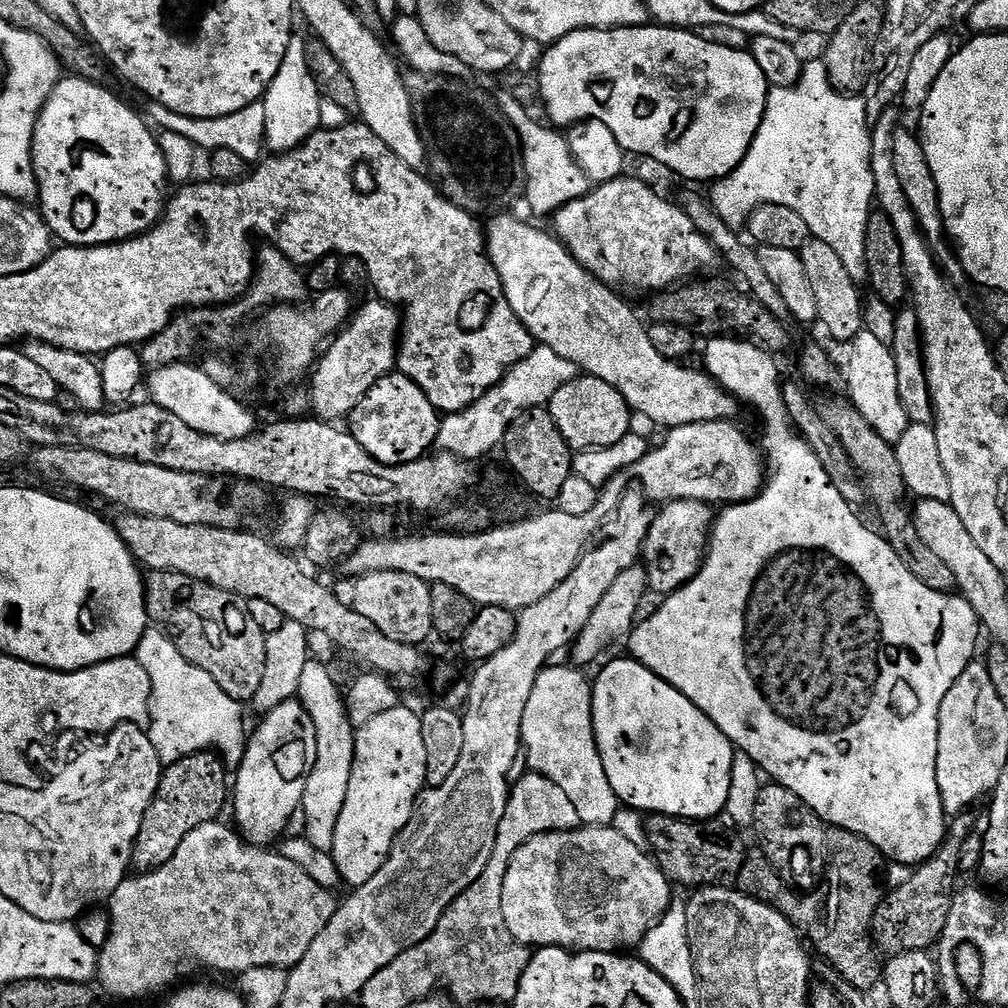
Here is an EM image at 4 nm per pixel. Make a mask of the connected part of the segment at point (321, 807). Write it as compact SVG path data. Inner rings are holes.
M309 658L306 670L302 670L298 699L306 706L318 738L314 770L310 770L310 778L304 791L302 835L310 842L310 846L318 846L318 850L331 852L334 846L334 830L338 830L338 814L342 814L342 806L346 803L346 790L350 790L350 770L354 766L356 733L351 718L348 717L342 688L340 692L335 678L328 673L327 666L319 664L316 658Z

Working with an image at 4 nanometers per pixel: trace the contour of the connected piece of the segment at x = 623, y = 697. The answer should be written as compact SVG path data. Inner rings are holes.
M625 658L625 660L612 660L600 673L592 684L592 717L594 718L594 734L596 735L596 745L602 758L602 766L606 770L606 778L610 778L610 786L614 790L617 801L629 809L641 814L663 814L665 816L681 816L683 820L710 820L719 817L727 809L728 799L730 798L730 786L732 785L732 763L737 754L737 749L733 748L732 743L674 686L670 686L662 678L658 678L646 666L642 666L637 660Z

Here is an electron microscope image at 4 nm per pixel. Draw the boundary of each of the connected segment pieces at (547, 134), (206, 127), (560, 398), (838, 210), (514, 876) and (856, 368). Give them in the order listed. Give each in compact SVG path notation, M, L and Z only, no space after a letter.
M512 96L506 97L505 100L501 99L499 105L504 117L514 126L516 139L520 142L520 154L524 158L523 195L526 197L526 200L528 196L529 210L536 216L551 217L563 204L568 204L572 200L581 200L590 190L590 181L586 173L582 170L582 166L578 166L578 162L568 145L567 135L563 131L549 126L547 123L544 123L545 125L539 124Z
M149 101L147 106L148 112L146 111L146 114L150 120L152 118L151 123L153 125L158 124L164 128L163 131L187 138L197 149L203 150L204 148L206 152L213 152L218 149L232 150L234 154L241 155L243 160L249 164L261 159L260 154L266 144L266 112L263 101L256 101L232 115L222 116L218 119L192 119L189 116L171 111L160 101Z
M577 375L576 379L566 382L566 386L562 386L562 390L554 394L546 407L562 438L566 438L573 450L614 448L623 445L633 431L631 428L634 413L626 398L614 386L598 377Z
M823 59L808 60L804 65L804 73L800 76L800 80L792 88L772 88L768 93L768 105L764 111L762 118L762 126L758 126L758 134L752 139L750 150L746 154L746 158L742 158L742 162L732 171L732 173L723 180L717 180L711 185L712 196L710 195L710 203L716 209L716 213L721 216L727 224L740 226L747 221L752 212L756 208L761 208L763 204L777 204L778 206L790 206L790 210L798 212L799 217L808 225L811 235L815 239L826 242L826 246L832 247L838 258L842 262L842 266L846 266L846 271L850 274L850 278L854 278L857 282L864 282L868 279L868 263L866 262L866 222L868 217L874 211L874 174L870 166L870 150L872 149L872 128L866 114L866 106L864 105L863 95L849 94L847 92L837 92L836 88L830 82L828 70L824 65Z
M581 826L572 829L571 832L543 832L526 841L525 844L512 855L512 861L508 863L506 870L506 882L502 886L502 914L506 918L506 926L510 934L519 944L526 944L533 949L542 948L567 948L569 952L610 952L619 953L621 950L632 950L644 939L649 929L660 920L664 913L672 907L673 881L657 866L655 859L644 848L634 846L630 838L622 838L614 826Z
M868 331L858 333L850 342L848 368L846 366L847 399L886 438L886 442L896 445L906 434L910 423L906 410L902 410L902 398L898 398L898 366L894 366L894 354L891 347L874 338Z

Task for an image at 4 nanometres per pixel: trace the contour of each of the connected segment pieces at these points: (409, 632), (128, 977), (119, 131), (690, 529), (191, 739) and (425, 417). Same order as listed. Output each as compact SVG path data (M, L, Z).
M372 572L369 576L359 577L355 583L356 589L350 595L351 603L358 614L370 618L370 622L374 622L374 626L378 626L386 638L420 646L427 636L433 635L430 585L425 580L401 572Z
M220 823L203 824L190 830L190 834L186 834L186 838L182 838L182 846L178 846L178 850L174 850L174 858L170 858L170 862L166 862L150 872L129 875L120 883L118 890L114 890L112 897L107 900L106 911L112 917L112 925L108 941L98 952L96 974L98 984L101 984L114 999L144 1000L147 996L154 995L155 992L165 991L164 993L167 993L173 986L181 983L179 980L183 976L192 976L195 972L202 971L203 968L208 972L240 972L240 974L246 974L255 968L291 970L298 962L302 962L306 950L310 950L310 942L314 942L314 938L318 938L318 934L322 934L326 922L330 922L330 918L334 918L338 900L332 897L335 896L333 889L318 886L318 882L314 882L314 878L310 878L310 874L306 874L306 870L302 870L294 862L281 856L279 851L247 843L242 839L239 831L233 830L231 827L228 829L226 825Z
M73 75L61 79L40 111L32 135L38 204L53 237L68 246L94 248L97 244L115 244L118 240L141 236L160 221L166 207L164 180L169 175L159 139L152 137L153 129L143 115L140 117L104 86Z
M669 500L652 518L652 525L644 539L642 566L648 575L648 588L657 592L657 597L671 596L679 588L684 587L695 578L698 570L704 565L704 557L708 551L708 542L712 535L714 523L713 505L701 500Z
M150 626L142 634L134 653L134 659L150 674L150 686L152 697L150 698L150 714L148 715L148 727L146 729L150 742L158 754L161 765L167 766L178 762L187 756L193 756L196 752L213 751L229 769L239 768L244 761L244 750L246 747L246 731L244 732L244 712L241 701L230 698L206 670L198 670L178 650L176 641L168 635L165 629L159 626Z
M389 374L369 390L354 406L346 424L352 437L378 462L383 464L409 464L421 459L436 444L441 417L426 394L403 374Z

